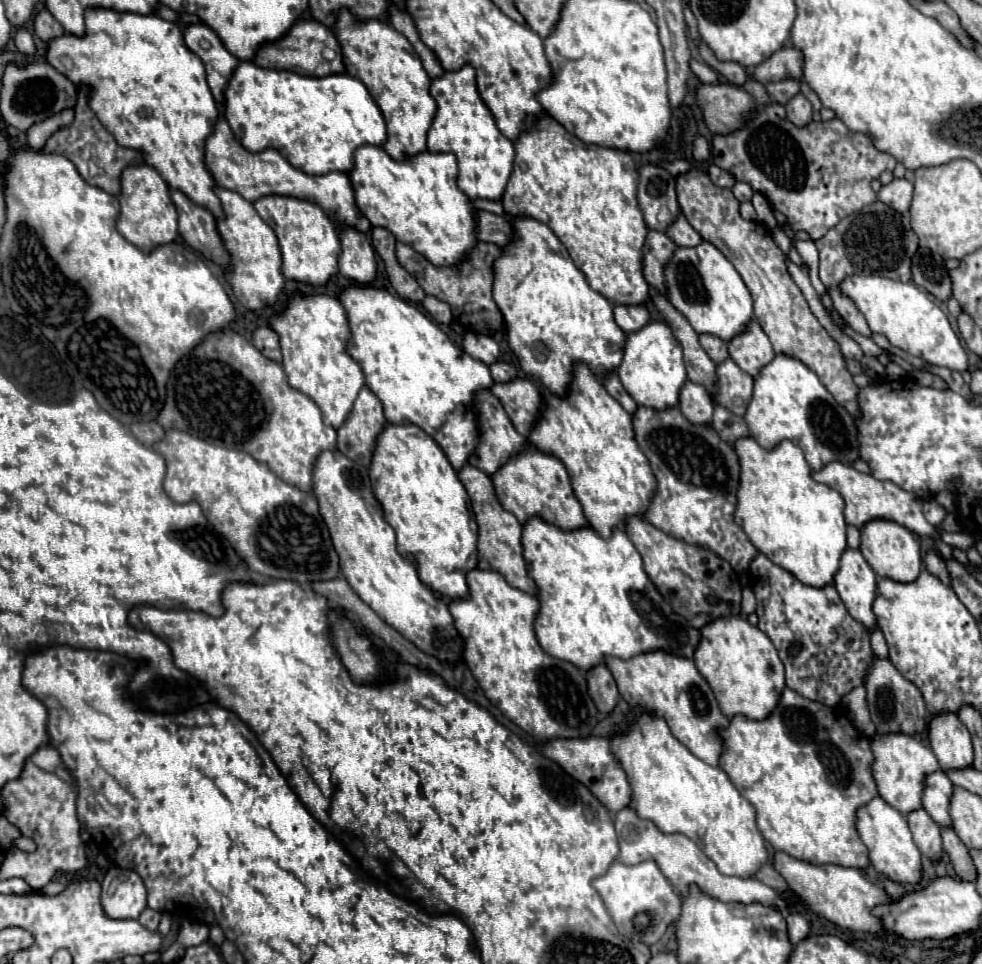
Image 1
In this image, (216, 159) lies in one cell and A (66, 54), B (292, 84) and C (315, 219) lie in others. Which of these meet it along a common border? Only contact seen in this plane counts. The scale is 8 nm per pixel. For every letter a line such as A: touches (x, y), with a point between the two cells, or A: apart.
A: touches (203, 152)
B: touches (276, 150)
C: touches (298, 198)

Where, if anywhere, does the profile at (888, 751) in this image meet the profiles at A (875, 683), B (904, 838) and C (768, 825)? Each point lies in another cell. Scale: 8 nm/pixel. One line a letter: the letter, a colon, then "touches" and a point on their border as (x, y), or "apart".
A: touches (897, 732)
B: touches (891, 805)
C: touches (870, 767)

